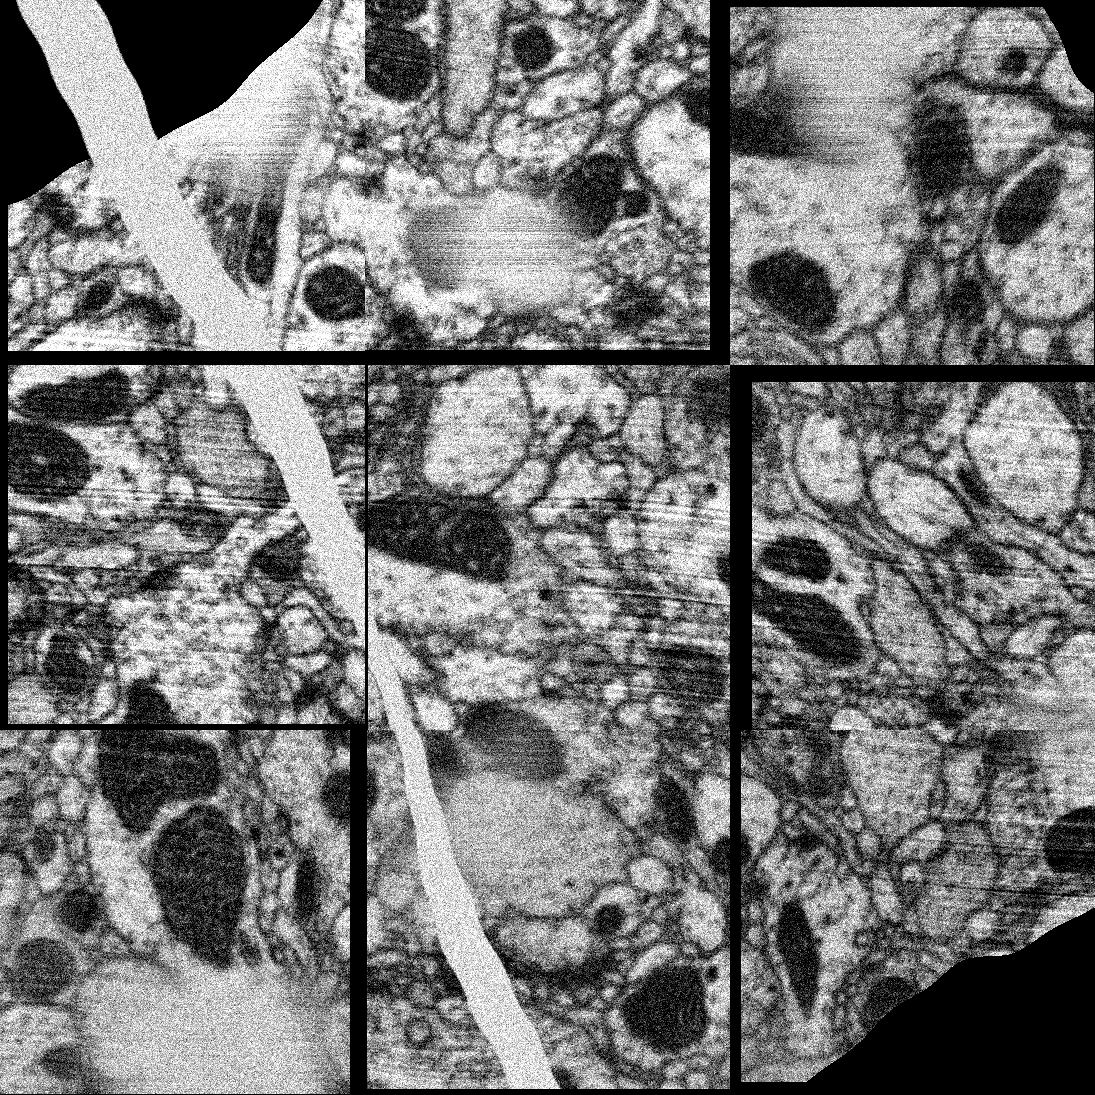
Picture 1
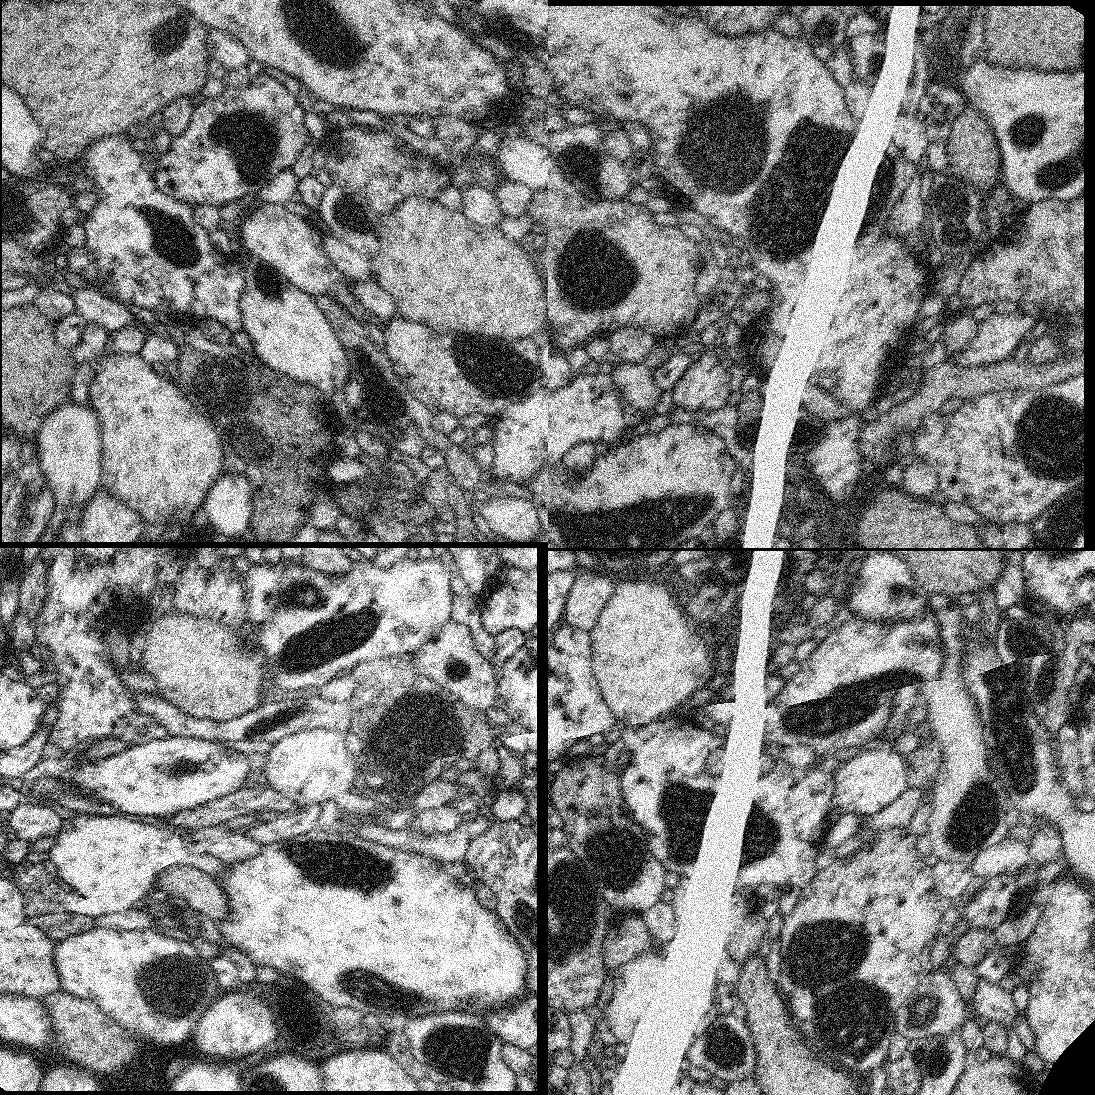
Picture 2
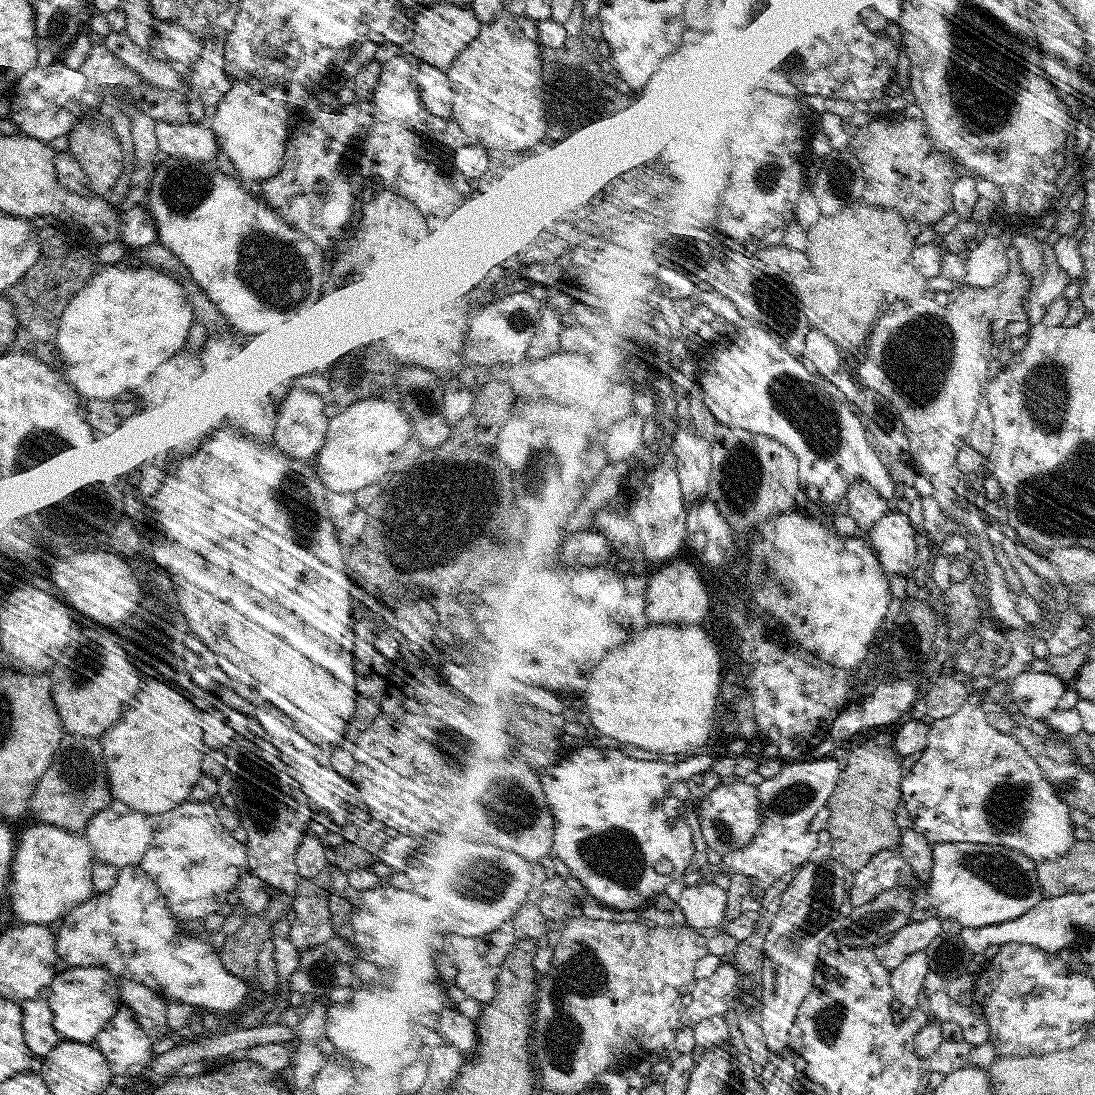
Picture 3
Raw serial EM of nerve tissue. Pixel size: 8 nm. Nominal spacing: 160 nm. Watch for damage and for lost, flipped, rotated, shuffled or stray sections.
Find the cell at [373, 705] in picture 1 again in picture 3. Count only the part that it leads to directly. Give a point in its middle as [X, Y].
[862, 502]

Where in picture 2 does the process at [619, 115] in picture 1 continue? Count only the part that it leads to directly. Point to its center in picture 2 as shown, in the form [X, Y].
[582, 1026]

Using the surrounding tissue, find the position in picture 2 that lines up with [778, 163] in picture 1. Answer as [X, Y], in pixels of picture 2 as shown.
[449, 978]

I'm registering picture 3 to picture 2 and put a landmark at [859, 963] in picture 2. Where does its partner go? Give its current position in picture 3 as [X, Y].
[604, 1017]

